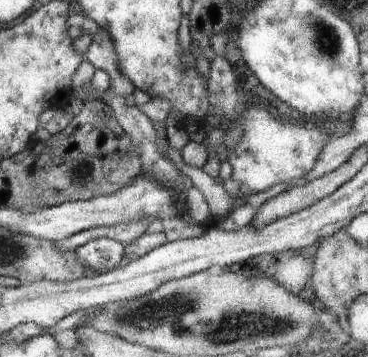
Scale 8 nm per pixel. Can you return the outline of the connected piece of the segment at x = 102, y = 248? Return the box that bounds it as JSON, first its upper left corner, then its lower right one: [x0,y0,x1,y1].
[74,239,124,275]

